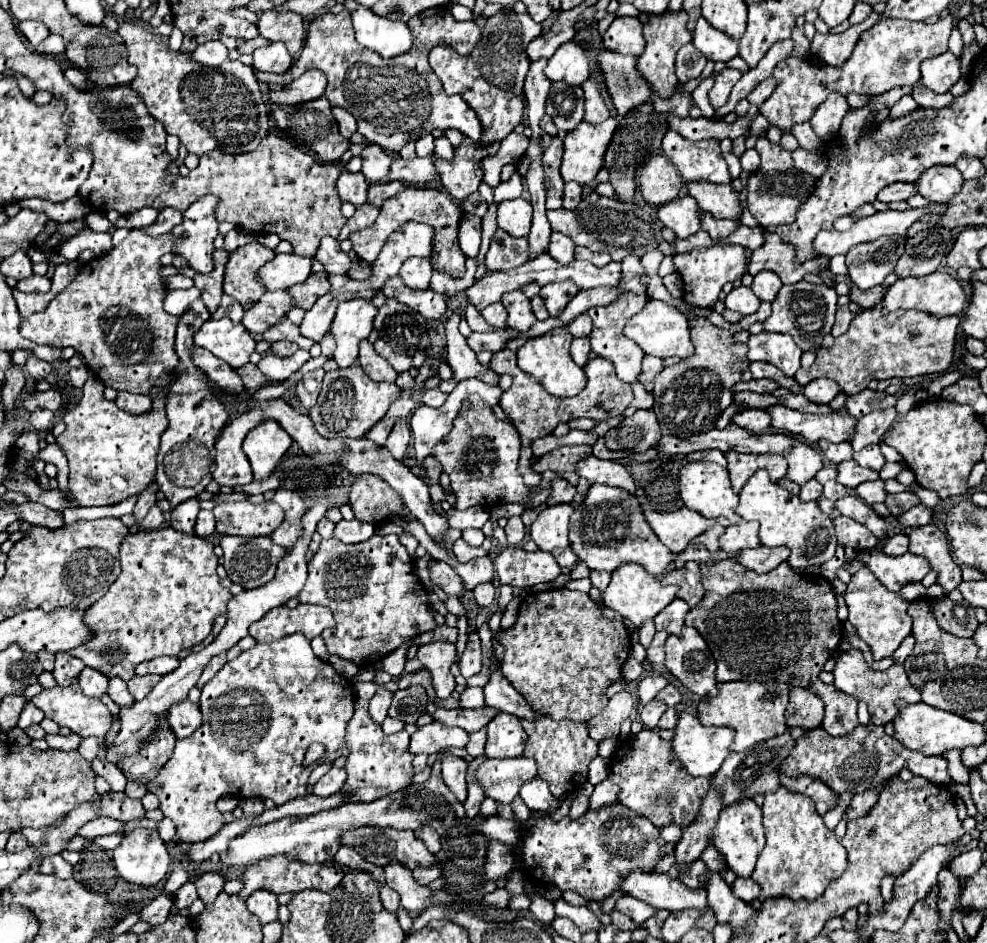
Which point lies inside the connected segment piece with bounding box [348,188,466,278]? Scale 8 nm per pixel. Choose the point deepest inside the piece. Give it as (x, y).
(430, 206)

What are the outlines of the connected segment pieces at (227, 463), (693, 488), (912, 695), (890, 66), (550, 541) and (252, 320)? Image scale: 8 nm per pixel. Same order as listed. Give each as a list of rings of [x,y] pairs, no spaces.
[[[260,410],[248,412],[232,420],[220,434],[216,442],[216,470],[214,470],[214,480],[220,486],[250,484],[254,480],[250,462],[242,452],[242,440],[262,420],[264,420],[264,414]]]
[[[690,462],[678,472],[678,486],[680,486],[680,498],[686,508],[706,516],[706,518],[732,518],[736,514],[738,496],[732,492],[728,470],[714,462]]]
[[[850,648],[848,652],[844,652],[844,654],[838,656],[832,674],[834,674],[834,686],[840,692],[850,694],[856,700],[862,700],[862,702],[868,704],[870,718],[878,726],[884,726],[884,724],[888,724],[888,722],[894,720],[894,700],[920,702],[920,692],[908,682],[908,676],[906,676],[902,664],[894,664],[888,670],[878,672],[878,670],[872,670],[866,664],[866,660],[862,658],[862,652],[860,650],[854,650],[854,648]]]
[[[952,16],[938,20],[936,24],[926,22],[906,22],[906,20],[882,20],[870,30],[864,30],[858,44],[842,66],[814,64],[812,58],[788,56],[782,64],[776,64],[772,76],[776,78],[776,88],[772,96],[758,106],[760,114],[770,122],[770,126],[788,132],[792,124],[808,122],[816,108],[832,94],[884,94],[896,86],[912,86],[920,80],[920,64],[926,58],[938,56],[948,50],[948,38],[952,32]]]
[[[570,504],[548,506],[530,526],[530,538],[540,550],[550,552],[562,568],[574,568],[578,562],[578,556],[574,556],[568,544],[568,520],[572,512],[574,508]]]
[[[266,292],[260,300],[244,312],[242,324],[248,328],[250,334],[262,334],[272,324],[276,324],[286,312],[292,308],[292,298],[288,292]]]

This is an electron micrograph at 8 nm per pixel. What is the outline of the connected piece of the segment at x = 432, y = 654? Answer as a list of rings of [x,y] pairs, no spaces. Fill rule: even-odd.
[[[430,642],[418,648],[416,658],[432,674],[432,684],[438,698],[448,698],[454,692],[454,676],[450,666],[456,662],[456,646],[450,642]]]

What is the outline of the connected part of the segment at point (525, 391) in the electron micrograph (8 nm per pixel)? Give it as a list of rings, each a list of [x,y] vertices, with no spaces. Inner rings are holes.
[[[504,348],[502,352],[492,354],[490,368],[496,374],[510,374],[512,380],[514,380],[512,388],[502,394],[498,406],[512,420],[512,424],[516,426],[516,430],[520,434],[520,440],[522,440],[522,450],[520,450],[520,466],[522,468],[520,470],[522,470],[522,474],[530,472],[530,464],[532,464],[532,458],[534,458],[532,442],[536,438],[552,434],[554,428],[560,422],[568,422],[572,418],[592,418],[596,422],[602,422],[602,420],[608,420],[612,416],[622,414],[630,406],[630,402],[632,402],[632,386],[622,382],[622,380],[618,380],[612,362],[606,360],[606,358],[592,358],[588,362],[588,366],[584,368],[588,384],[586,384],[586,388],[578,396],[572,396],[572,398],[550,396],[542,388],[542,384],[538,384],[538,380],[534,380],[534,376],[526,376],[526,372],[522,372],[518,368],[516,352],[512,352],[508,348]]]

